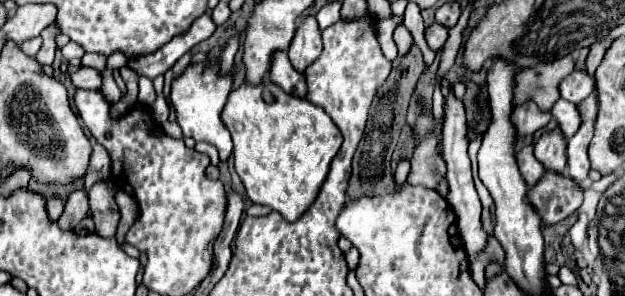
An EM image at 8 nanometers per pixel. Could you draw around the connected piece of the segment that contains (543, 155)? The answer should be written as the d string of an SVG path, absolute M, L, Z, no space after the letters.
M559 129L545 133L535 145L535 157L547 171L563 173L567 167L567 141Z

